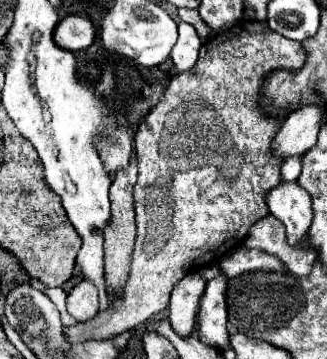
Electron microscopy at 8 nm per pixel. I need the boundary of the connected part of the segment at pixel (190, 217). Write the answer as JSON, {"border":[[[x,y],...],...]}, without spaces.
{"border":[[[242,19],[226,33],[214,35],[202,43],[194,69],[172,77],[158,105],[140,121],[136,133],[134,151],[138,159],[138,181],[134,185],[134,207],[138,233],[128,281],[122,295],[92,321],[62,327],[68,343],[114,339],[146,323],[152,315],[168,307],[174,285],[186,273],[220,263],[224,255],[244,243],[248,229],[268,215],[266,193],[280,183],[282,165],[278,157],[270,155],[270,141],[282,123],[268,119],[258,107],[260,87],[270,69],[296,71],[304,65],[304,59],[306,51],[302,45],[268,29],[266,21]]]}

